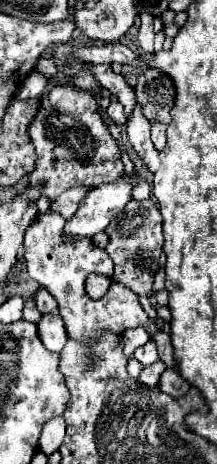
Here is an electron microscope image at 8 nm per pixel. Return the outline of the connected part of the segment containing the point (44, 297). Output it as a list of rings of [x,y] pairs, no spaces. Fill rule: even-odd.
[[[39,288],[35,294],[35,304],[39,304],[39,312],[41,314],[59,314],[59,306],[57,306],[57,300],[45,290],[45,288]]]

